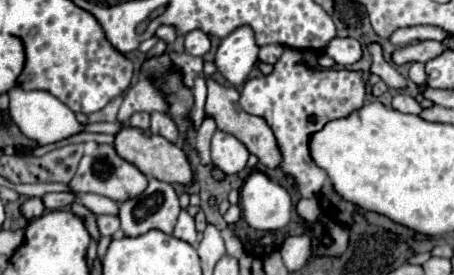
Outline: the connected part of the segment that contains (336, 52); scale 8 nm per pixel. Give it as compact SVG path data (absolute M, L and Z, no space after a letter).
M334 38L328 48L326 48L326 54L330 58L336 60L336 64L340 66L346 66L346 64L354 64L362 58L362 46L358 40L354 38Z

